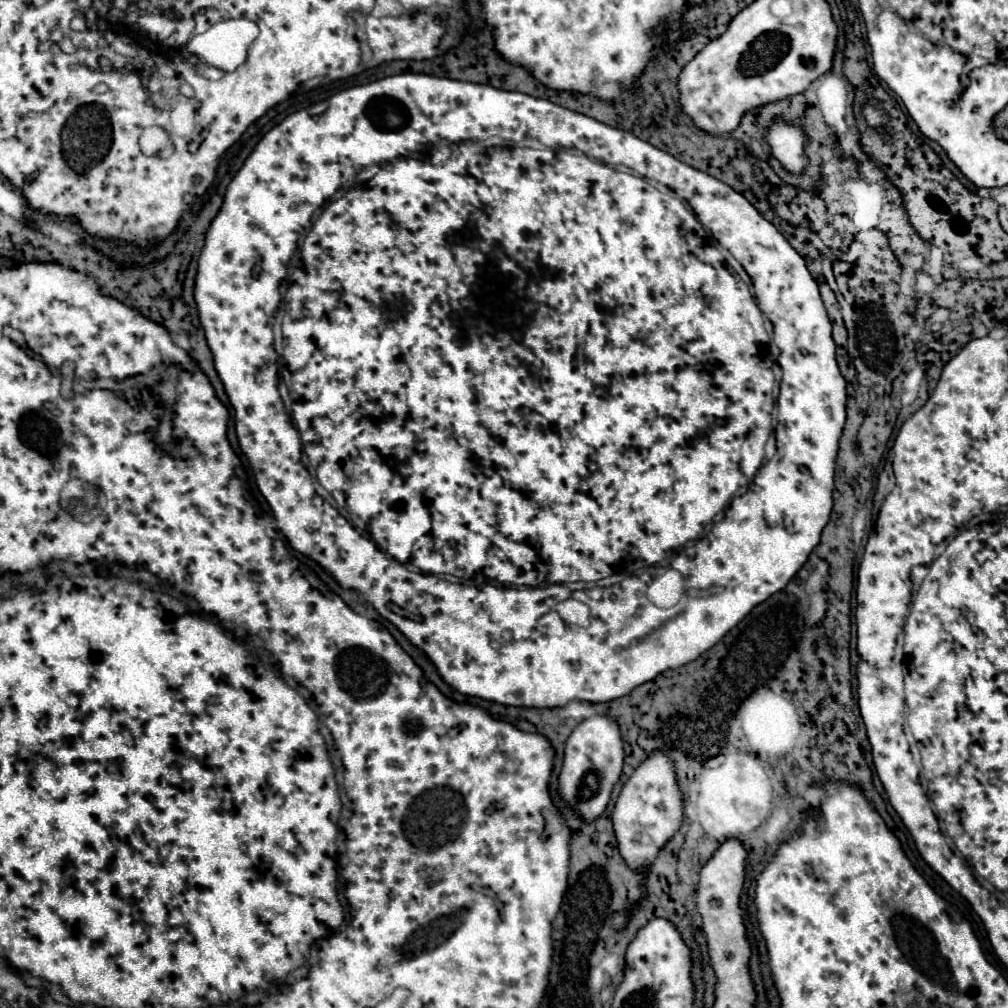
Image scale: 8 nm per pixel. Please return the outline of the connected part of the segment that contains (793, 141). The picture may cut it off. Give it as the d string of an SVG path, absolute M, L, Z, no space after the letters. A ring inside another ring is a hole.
M774 117L766 127L764 139L770 147L770 155L778 159L786 171L794 175L802 175L806 171L810 163L806 155L808 137L800 125L784 121L782 117Z

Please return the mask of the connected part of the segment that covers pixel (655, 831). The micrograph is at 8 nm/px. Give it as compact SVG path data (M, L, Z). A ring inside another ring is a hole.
M662 751L652 753L648 761L640 763L640 767L624 783L624 789L612 811L612 821L614 821L614 831L619 842L618 848L622 851L622 857L626 859L626 863L632 869L640 869L640 867L648 869L652 859L658 855L658 851L678 831L682 823L682 791L676 785L674 763ZM624 797L628 799L626 805L622 805Z

